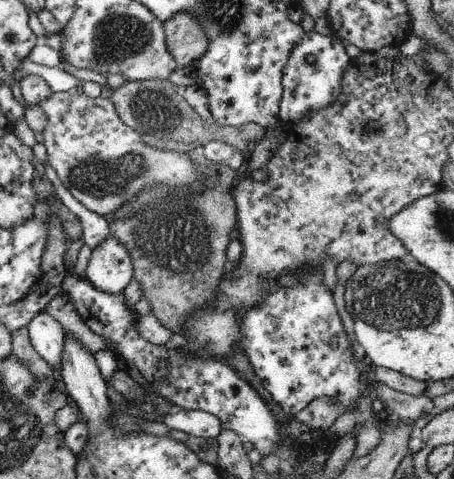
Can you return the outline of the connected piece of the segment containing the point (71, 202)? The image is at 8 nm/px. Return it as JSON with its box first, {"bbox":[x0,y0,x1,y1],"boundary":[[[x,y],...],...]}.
{"bbox":[43,163,111,250],"boundary":[[[43,163],[44,175],[54,185],[54,190],[60,199],[60,202],[80,221],[82,241],[90,250],[100,245],[104,237],[111,233],[108,219],[88,211],[84,205],[81,205],[73,199],[65,190],[62,183],[56,177],[54,170],[46,163]]]}

